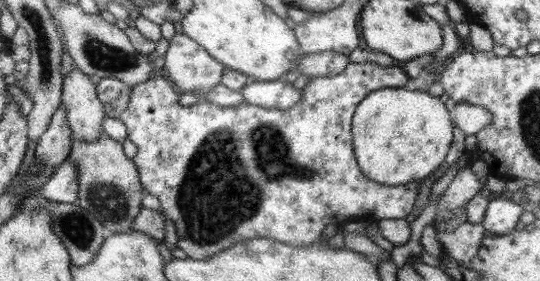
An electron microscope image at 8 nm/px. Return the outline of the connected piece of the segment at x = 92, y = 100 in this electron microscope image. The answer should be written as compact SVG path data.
M78 68L70 70L63 77L61 103L66 110L67 122L74 138L78 141L92 143L104 132L103 119L105 118L105 109L103 103L98 99L95 83L91 80L91 77L82 73Z

